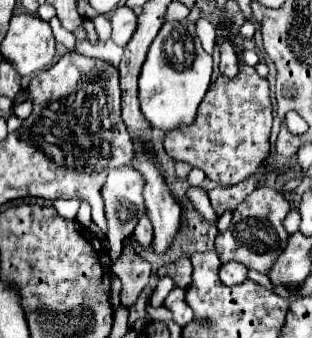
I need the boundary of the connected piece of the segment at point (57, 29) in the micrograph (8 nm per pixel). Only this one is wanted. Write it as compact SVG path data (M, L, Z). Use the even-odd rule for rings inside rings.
M55 16L50 21L49 24L52 29L52 34L57 43L62 43L67 47L70 52L76 52L75 49L75 35L71 32L66 32L65 28L61 25L59 19Z

